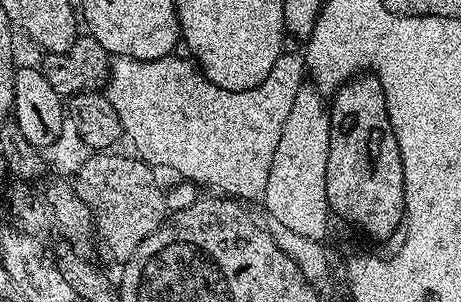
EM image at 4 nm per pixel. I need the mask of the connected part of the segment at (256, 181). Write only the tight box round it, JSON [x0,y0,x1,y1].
[104,52,308,203]

